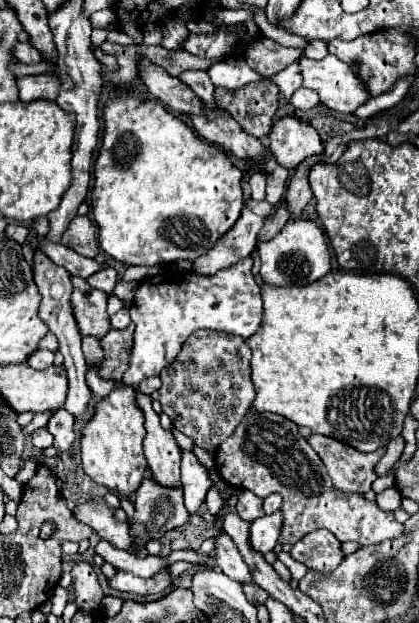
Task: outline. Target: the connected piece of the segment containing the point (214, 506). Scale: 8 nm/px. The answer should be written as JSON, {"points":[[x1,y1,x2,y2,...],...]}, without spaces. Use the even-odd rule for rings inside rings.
{"points":[[212,486,212,488,208,490,208,496,206,496,206,508,208,508,210,514,218,514,218,512,222,510,222,498,220,498,216,486]]}

